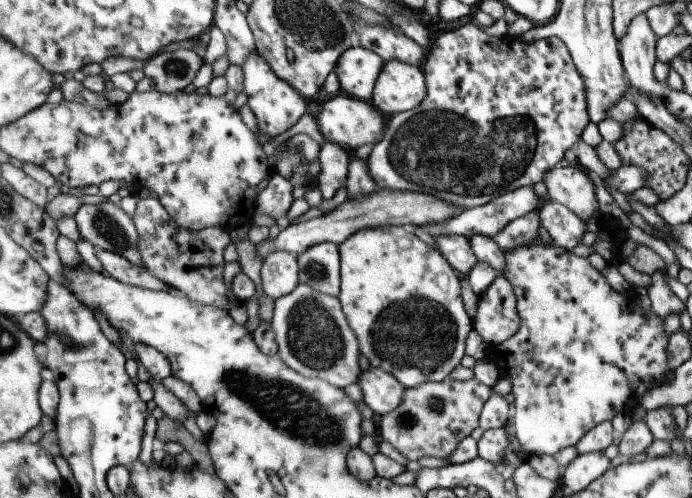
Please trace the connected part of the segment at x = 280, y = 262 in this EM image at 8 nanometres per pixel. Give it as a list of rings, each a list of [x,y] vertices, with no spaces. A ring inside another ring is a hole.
[[[273,252],[261,270],[264,293],[274,300],[288,296],[299,286],[300,267],[298,256],[291,252]]]

